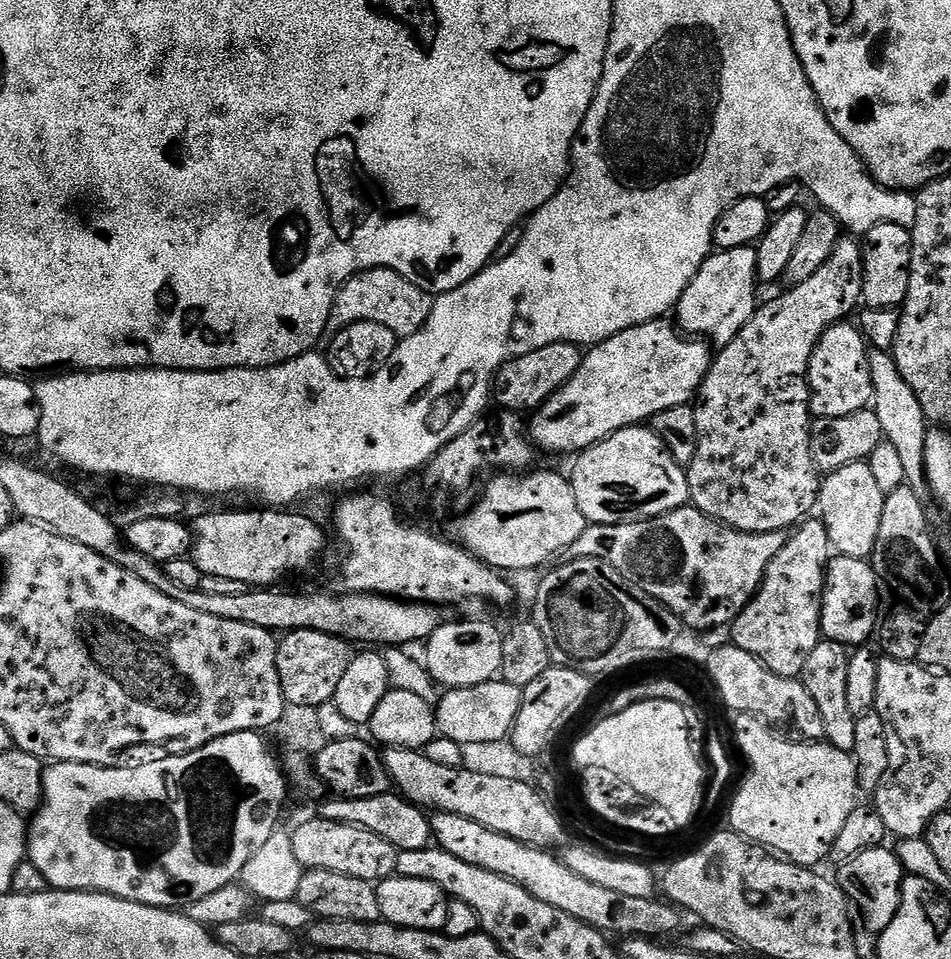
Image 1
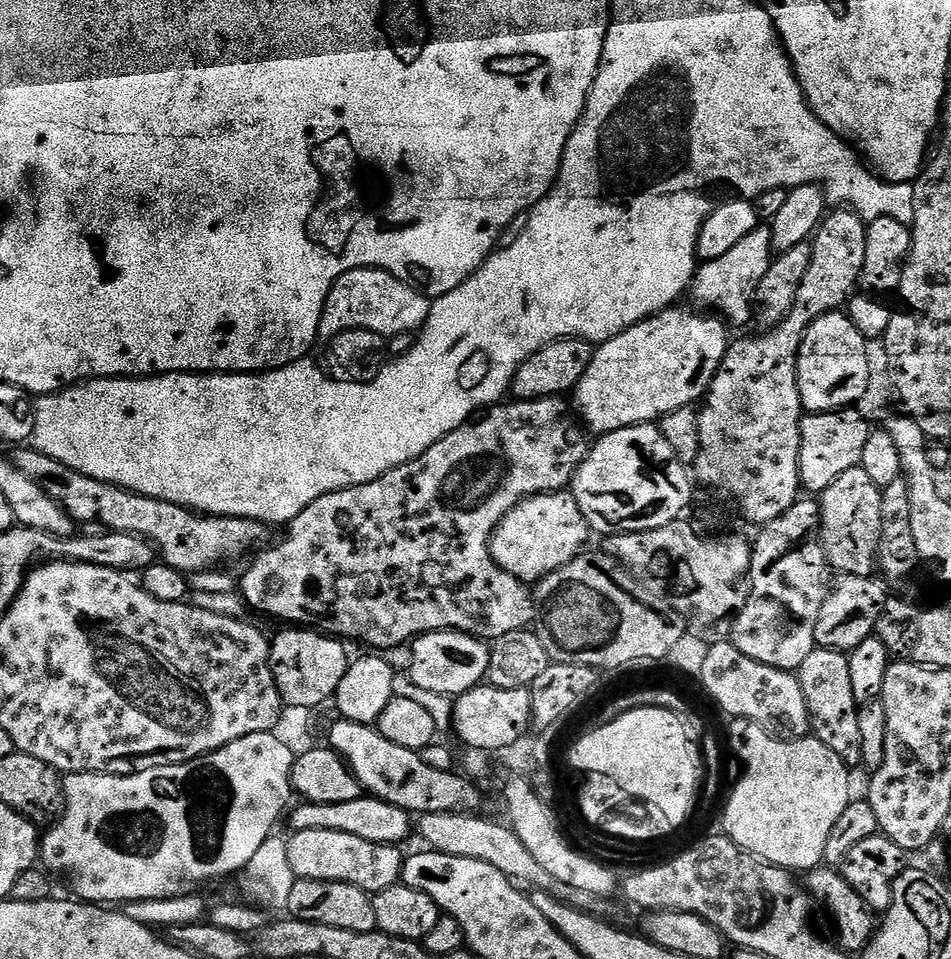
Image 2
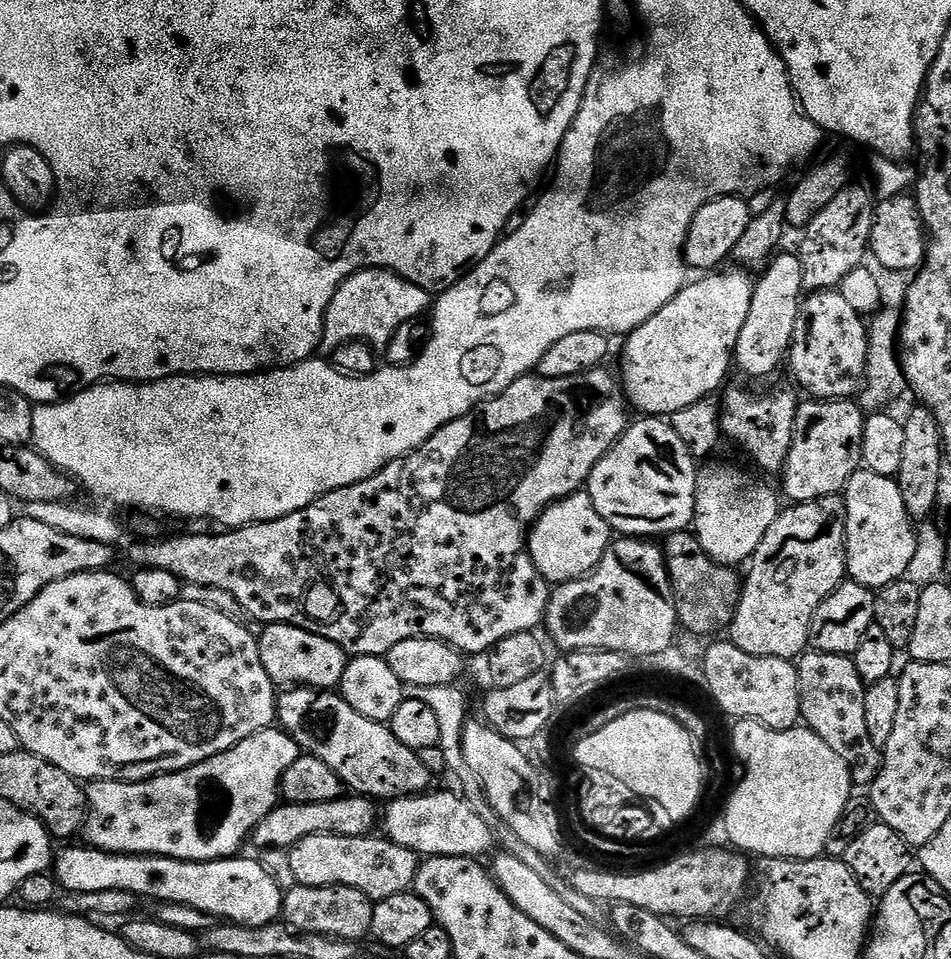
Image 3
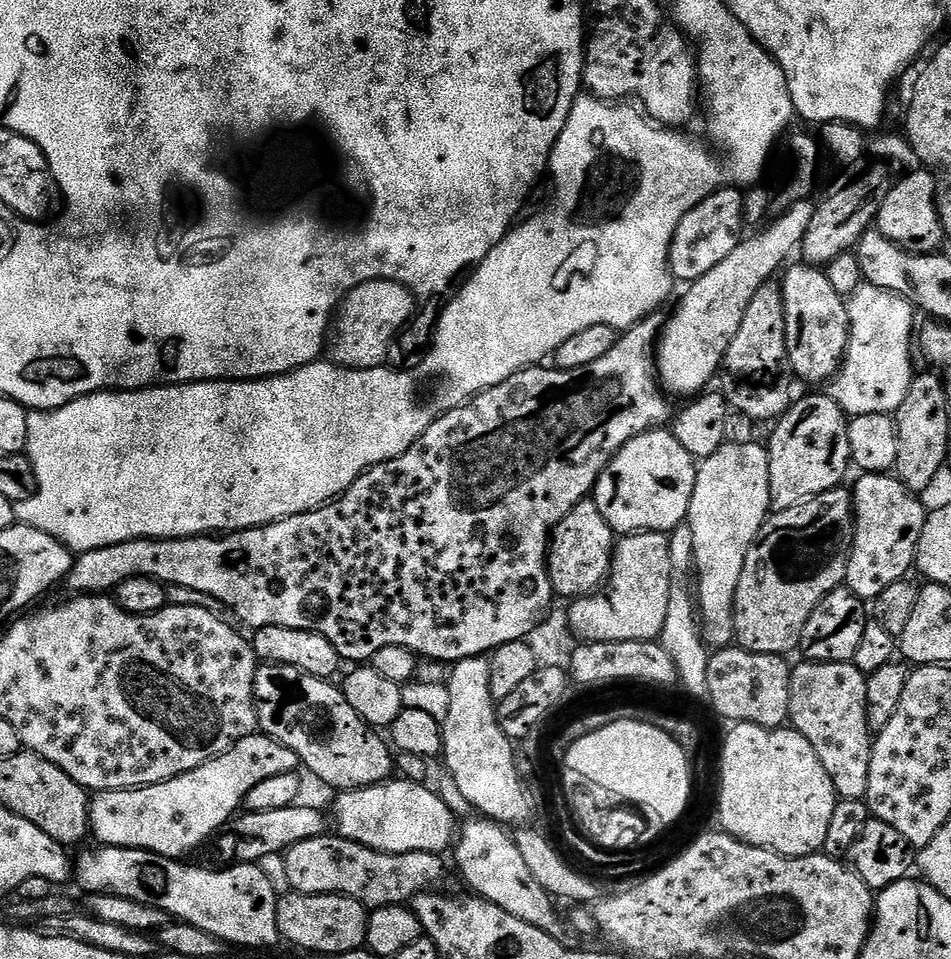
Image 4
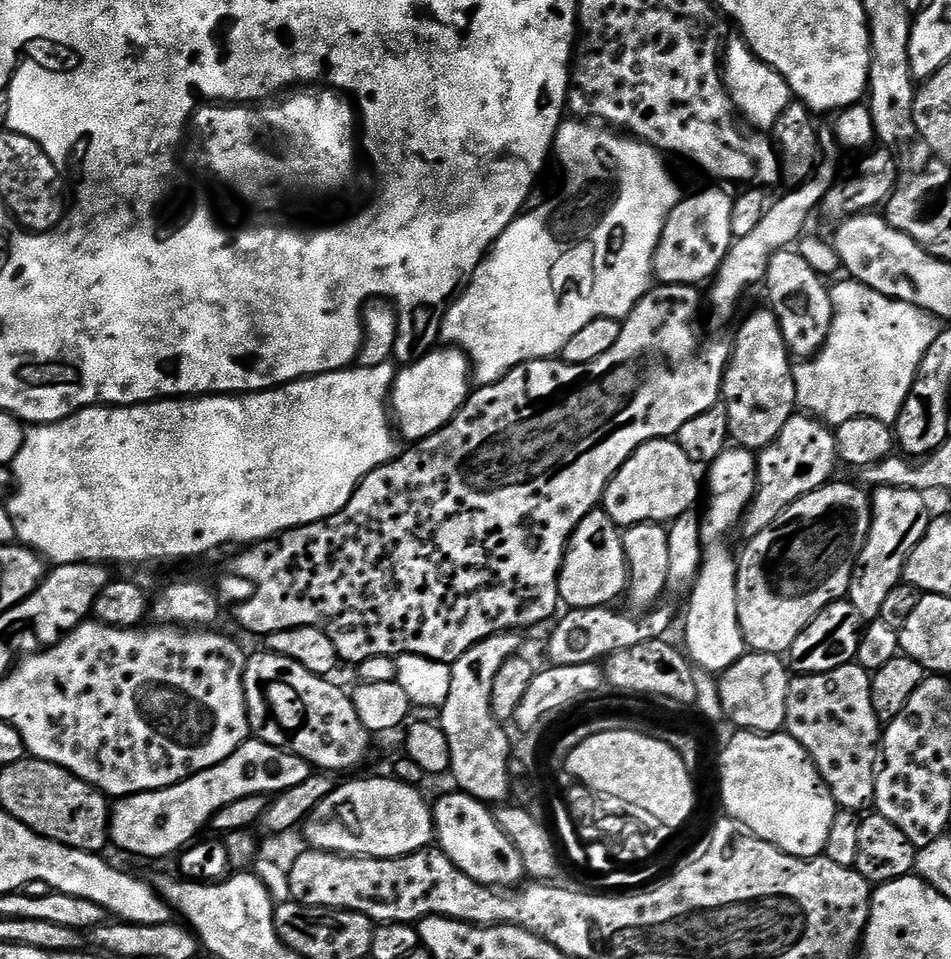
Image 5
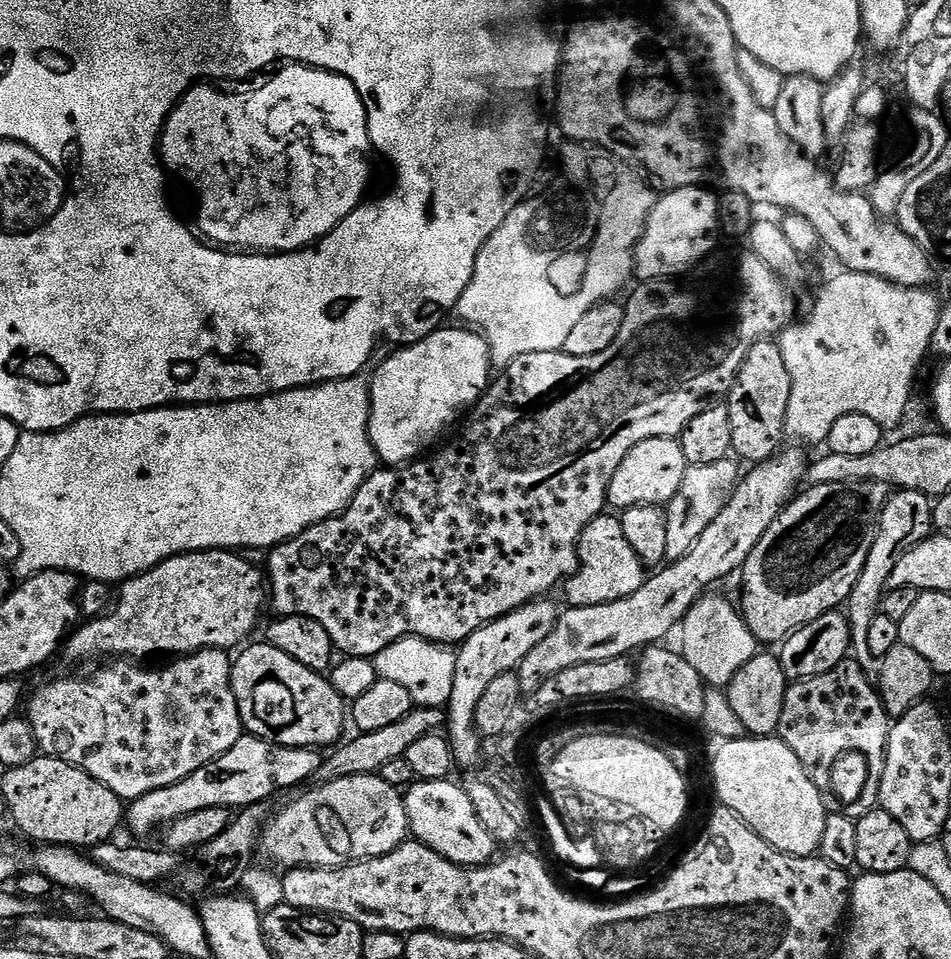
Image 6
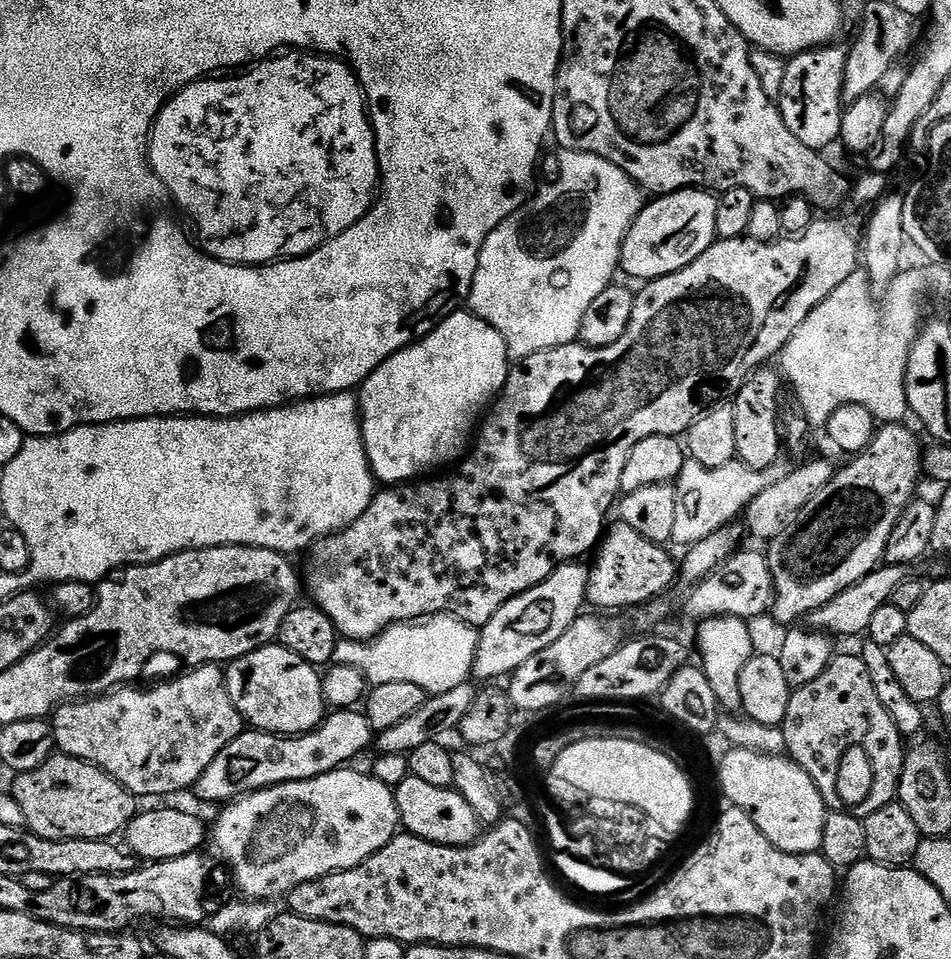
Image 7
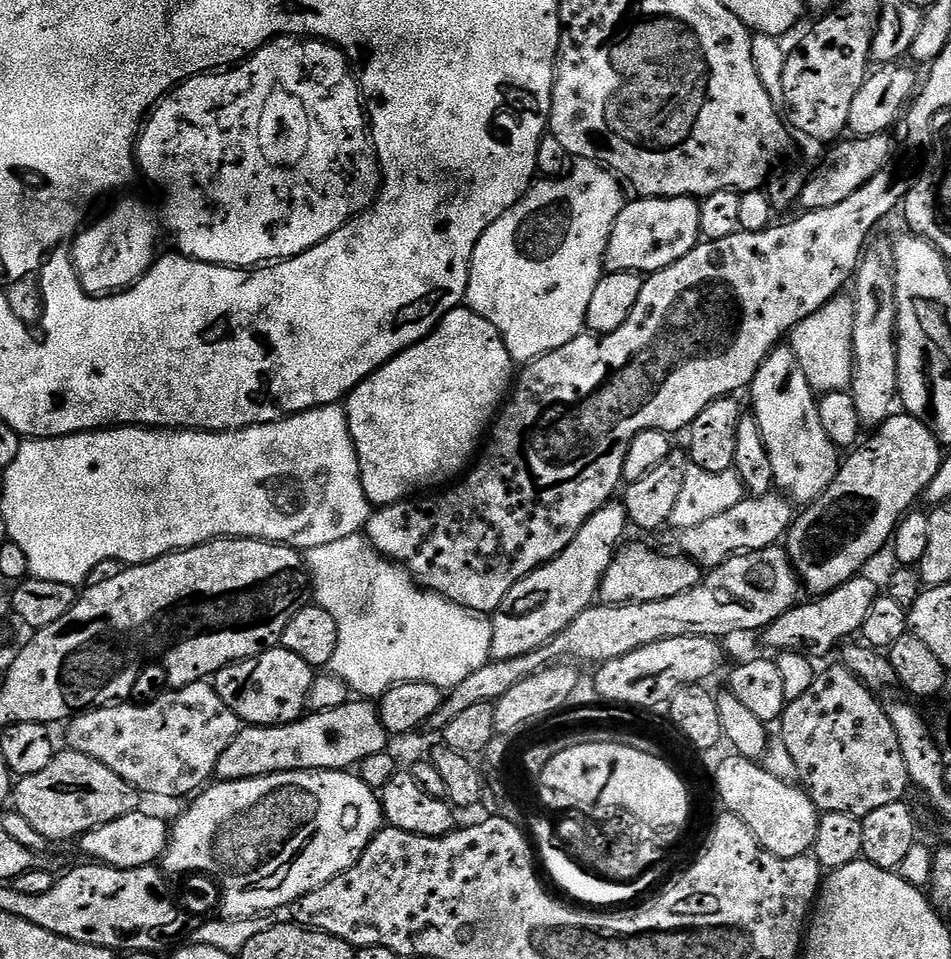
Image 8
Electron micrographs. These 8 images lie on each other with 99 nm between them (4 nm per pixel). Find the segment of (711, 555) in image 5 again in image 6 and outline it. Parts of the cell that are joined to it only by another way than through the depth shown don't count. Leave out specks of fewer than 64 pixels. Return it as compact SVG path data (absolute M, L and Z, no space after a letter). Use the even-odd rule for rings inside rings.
M705 594L696 601L696 605L686 614L682 625L684 648L682 654L694 670L704 679L705 685L720 690L731 683L738 670L758 655L758 641L748 629L737 605L720 596Z

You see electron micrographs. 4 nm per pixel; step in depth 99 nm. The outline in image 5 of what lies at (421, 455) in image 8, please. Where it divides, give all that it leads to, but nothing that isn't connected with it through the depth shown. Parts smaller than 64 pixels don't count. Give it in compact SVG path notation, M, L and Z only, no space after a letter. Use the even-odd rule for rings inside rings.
M439 346L433 352L428 352L425 356L417 355L411 362L405 363L401 372L395 373L392 381L392 391L390 393L390 416L394 421L394 428L401 437L408 439L408 442L415 442L442 430L454 414L465 404L470 395L470 365L468 355L460 349L451 346Z

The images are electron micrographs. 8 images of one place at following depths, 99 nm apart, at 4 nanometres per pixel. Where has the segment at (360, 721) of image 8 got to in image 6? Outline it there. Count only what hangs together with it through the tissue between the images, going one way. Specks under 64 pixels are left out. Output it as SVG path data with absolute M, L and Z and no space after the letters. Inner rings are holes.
M244 734L237 744L226 750L226 754L222 754L190 778L131 801L126 808L126 824L138 835L148 836L155 828L163 829L172 821L198 810L243 810L250 804L263 804L271 801L271 796L283 788L296 788L303 780L311 781L321 761L322 756L317 749L283 748L269 740Z

